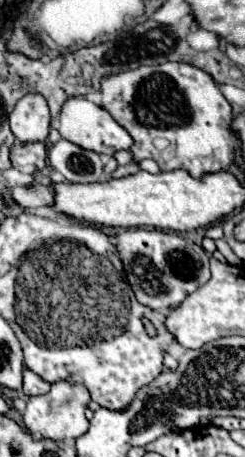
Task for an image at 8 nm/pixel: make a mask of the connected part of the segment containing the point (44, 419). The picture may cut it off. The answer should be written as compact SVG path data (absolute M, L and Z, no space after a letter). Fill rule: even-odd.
M67 381L53 383L47 395L27 399L27 409L23 413L25 427L35 439L53 439L53 441L77 439L89 429L89 421L85 419L87 401L89 401L89 391L81 385L81 381L77 381L77 385L69 385Z

